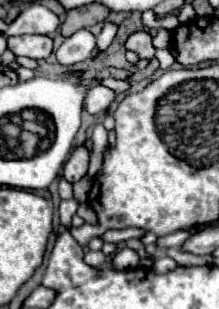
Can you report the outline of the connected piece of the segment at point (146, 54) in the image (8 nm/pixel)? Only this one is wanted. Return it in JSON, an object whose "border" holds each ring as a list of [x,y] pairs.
{"border":[[[146,31],[132,33],[126,41],[126,49],[132,49],[140,59],[146,59],[146,61],[150,61],[156,55],[156,49],[152,45],[152,35]]]}

